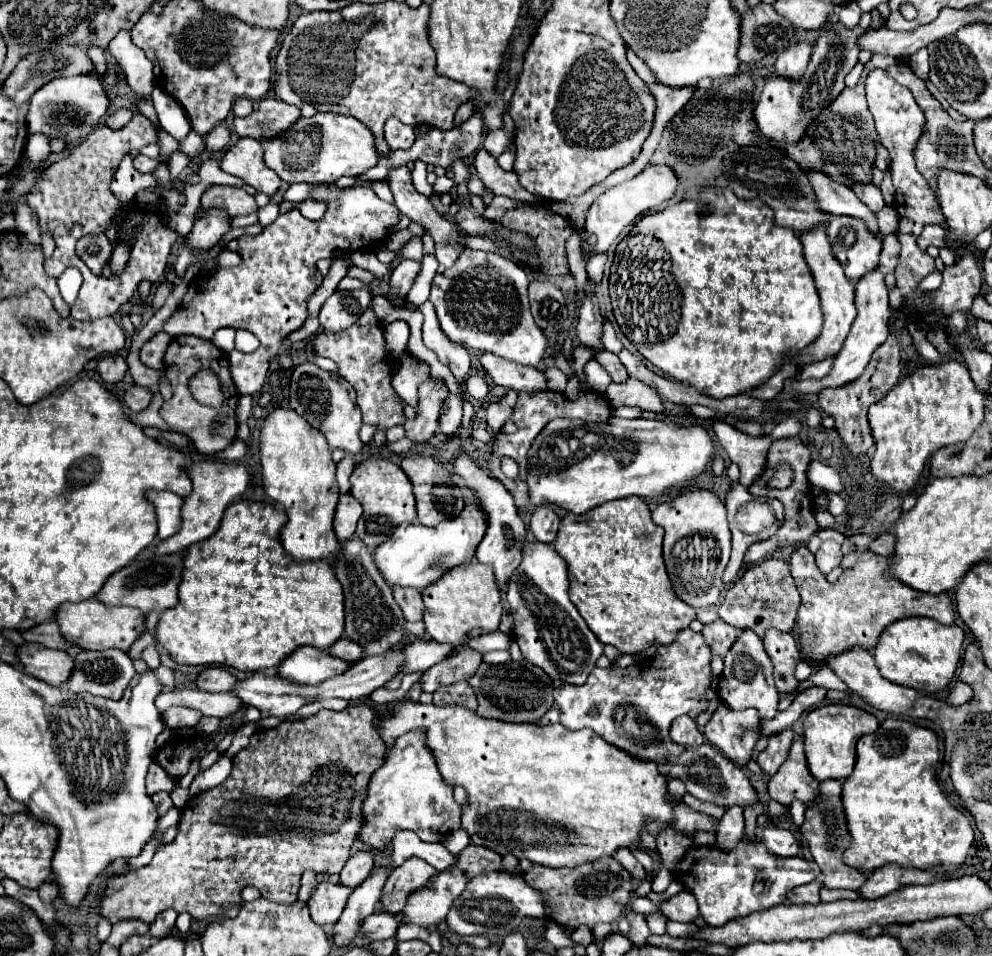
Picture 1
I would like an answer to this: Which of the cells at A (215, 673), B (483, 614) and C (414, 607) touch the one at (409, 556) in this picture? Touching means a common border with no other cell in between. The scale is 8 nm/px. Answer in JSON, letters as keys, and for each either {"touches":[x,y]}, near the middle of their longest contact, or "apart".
{"A":"apart","B":{"touches":[446,572]},"C":{"touches":[407,586]}}

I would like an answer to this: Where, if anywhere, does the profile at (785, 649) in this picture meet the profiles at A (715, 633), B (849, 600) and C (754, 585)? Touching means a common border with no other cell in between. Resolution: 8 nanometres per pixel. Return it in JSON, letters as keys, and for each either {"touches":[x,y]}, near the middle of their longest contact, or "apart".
{"A":"apart","B":{"touches":[799,652]},"C":{"touches":[777,629]}}

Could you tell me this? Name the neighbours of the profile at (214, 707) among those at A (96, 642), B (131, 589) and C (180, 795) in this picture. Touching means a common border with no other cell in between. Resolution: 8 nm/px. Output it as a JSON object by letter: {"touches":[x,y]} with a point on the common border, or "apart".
{"A":"apart","B":"apart","C":"apart"}

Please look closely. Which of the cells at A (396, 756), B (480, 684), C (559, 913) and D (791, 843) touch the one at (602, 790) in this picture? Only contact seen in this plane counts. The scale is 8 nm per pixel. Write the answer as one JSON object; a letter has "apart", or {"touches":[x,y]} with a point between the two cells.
{"A":{"touches":[428,750]},"B":{"touches":[504,720]},"C":{"touches":[573,866]},"D":"apart"}

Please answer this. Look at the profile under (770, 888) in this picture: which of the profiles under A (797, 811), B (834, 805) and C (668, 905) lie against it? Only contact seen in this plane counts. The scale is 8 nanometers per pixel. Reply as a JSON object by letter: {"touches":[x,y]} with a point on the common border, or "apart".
{"A":"apart","B":{"touches":[819,867]},"C":{"touches":[695,899]}}

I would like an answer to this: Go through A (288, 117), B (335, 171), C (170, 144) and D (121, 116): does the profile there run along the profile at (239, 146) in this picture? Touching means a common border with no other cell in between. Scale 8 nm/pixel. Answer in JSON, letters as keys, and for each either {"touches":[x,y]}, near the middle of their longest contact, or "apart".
{"A":{"touches":[249,137]},"B":{"touches":[268,166]},"C":"apart","D":"apart"}

